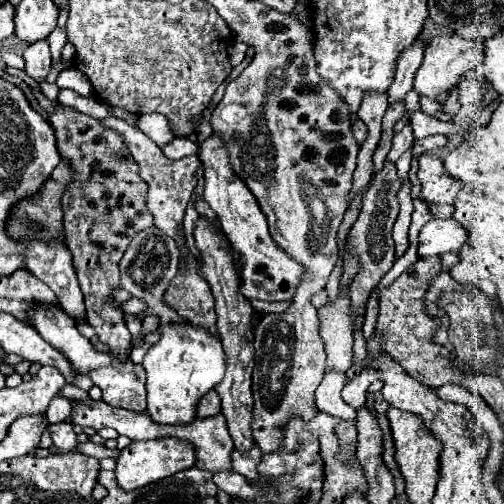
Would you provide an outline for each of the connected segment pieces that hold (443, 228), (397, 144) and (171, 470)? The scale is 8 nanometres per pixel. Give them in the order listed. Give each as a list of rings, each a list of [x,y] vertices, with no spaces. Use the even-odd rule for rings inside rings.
[[[429,220],[419,234],[419,256],[459,252],[467,240],[469,232],[457,220]]]
[[[407,124],[407,126],[403,126],[401,132],[395,134],[393,146],[391,146],[387,158],[389,158],[391,162],[397,162],[399,156],[411,148],[411,144],[413,144],[413,128],[411,128],[411,124]]]
[[[157,438],[151,442],[131,442],[129,448],[121,450],[121,454],[117,458],[115,474],[117,474],[119,486],[123,490],[131,492],[135,488],[163,480],[167,476],[173,476],[173,474],[193,468],[193,466],[195,466],[195,448],[191,442],[181,440],[181,438]]]

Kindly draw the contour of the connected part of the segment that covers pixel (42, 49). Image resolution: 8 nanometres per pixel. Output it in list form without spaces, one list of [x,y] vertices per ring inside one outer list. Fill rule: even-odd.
[[[37,40],[33,44],[29,44],[23,52],[23,58],[27,62],[25,72],[33,78],[33,80],[43,80],[51,68],[51,54],[49,54],[49,42],[47,40]]]

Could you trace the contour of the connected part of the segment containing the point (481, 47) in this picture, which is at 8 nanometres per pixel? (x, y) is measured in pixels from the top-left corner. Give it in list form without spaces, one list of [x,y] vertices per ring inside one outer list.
[[[443,32],[425,46],[425,60],[417,70],[413,88],[417,94],[425,94],[425,96],[437,100],[443,90],[449,90],[459,82],[461,74],[481,66],[483,58],[485,58],[485,42],[483,40],[465,40],[455,32]]]

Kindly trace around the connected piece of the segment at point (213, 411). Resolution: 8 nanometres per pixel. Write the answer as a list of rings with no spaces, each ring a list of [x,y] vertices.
[[[215,390],[207,392],[207,396],[203,396],[203,400],[199,402],[199,416],[201,418],[209,418],[209,416],[217,416],[221,412],[221,400],[219,394]]]

